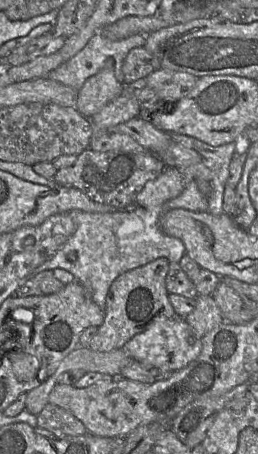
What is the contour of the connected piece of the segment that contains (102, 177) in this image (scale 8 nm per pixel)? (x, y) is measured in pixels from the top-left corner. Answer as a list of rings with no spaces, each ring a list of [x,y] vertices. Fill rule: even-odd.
[[[89,147],[77,156],[74,165],[57,170],[54,179],[58,185],[77,188],[96,202],[114,206],[118,210],[125,210],[136,204],[136,197],[146,183],[155,180],[165,168],[164,162],[156,155],[121,150],[100,152]]]

